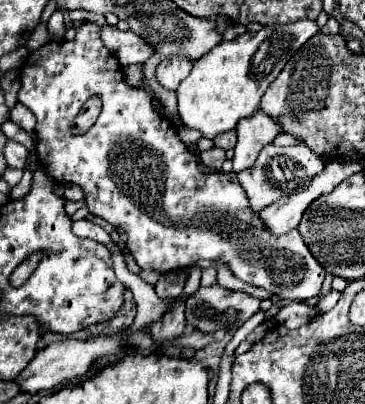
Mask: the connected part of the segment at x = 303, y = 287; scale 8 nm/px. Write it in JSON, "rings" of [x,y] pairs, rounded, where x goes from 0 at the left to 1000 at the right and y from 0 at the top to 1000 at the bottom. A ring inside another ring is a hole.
{"rings":[[[263,64],[258,84],[219,84],[219,104],[126,104],[93,124],[55,168],[49,248],[99,287],[99,376],[110,406],[153,450],[197,450],[230,465],[247,530],[263,530],[307,559],[334,559],[351,579],[351,609],[373,653],[389,668],[455,678],[504,668],[548,644],[608,644],[630,653],[647,688],[712,708],[778,743],[855,743],[871,733],[893,668],[849,629],[816,569],[778,589],[745,589],[712,554],[712,540],[685,520],[668,465],[641,426],[553,426],[537,386],[488,342],[482,317],[444,292],[422,262],[416,238],[389,218],[362,218],[334,193],[334,168],[274,99]],[[241,238],[279,238],[279,282],[236,332],[197,332],[197,307],[241,248]]]}

